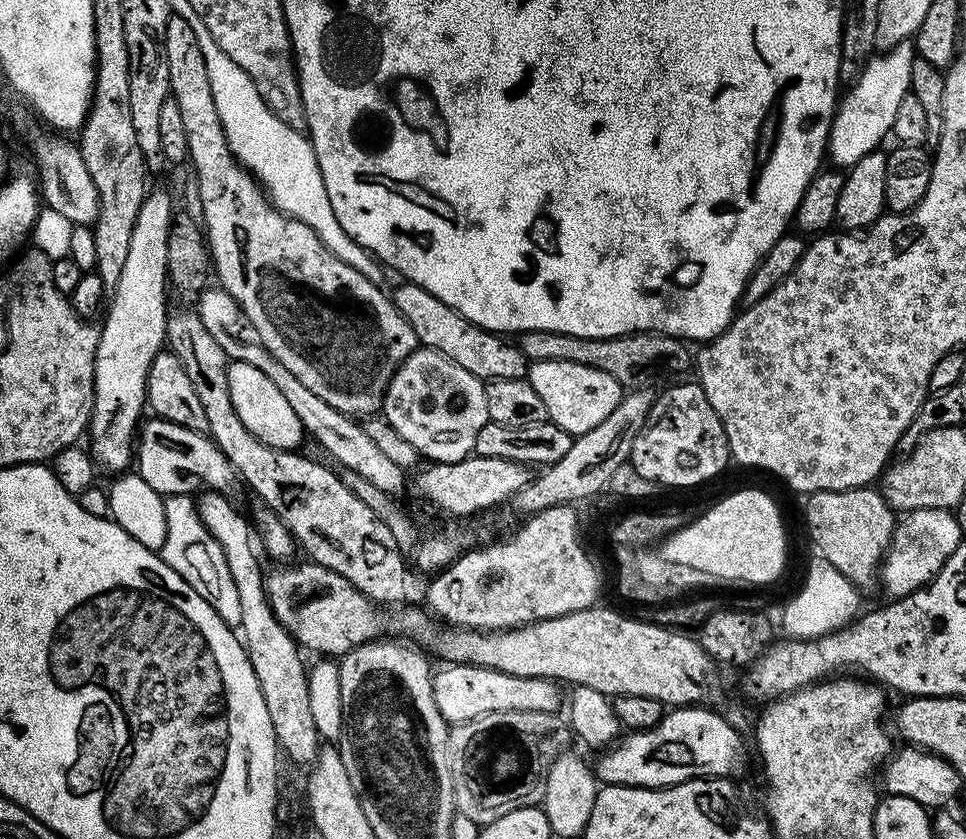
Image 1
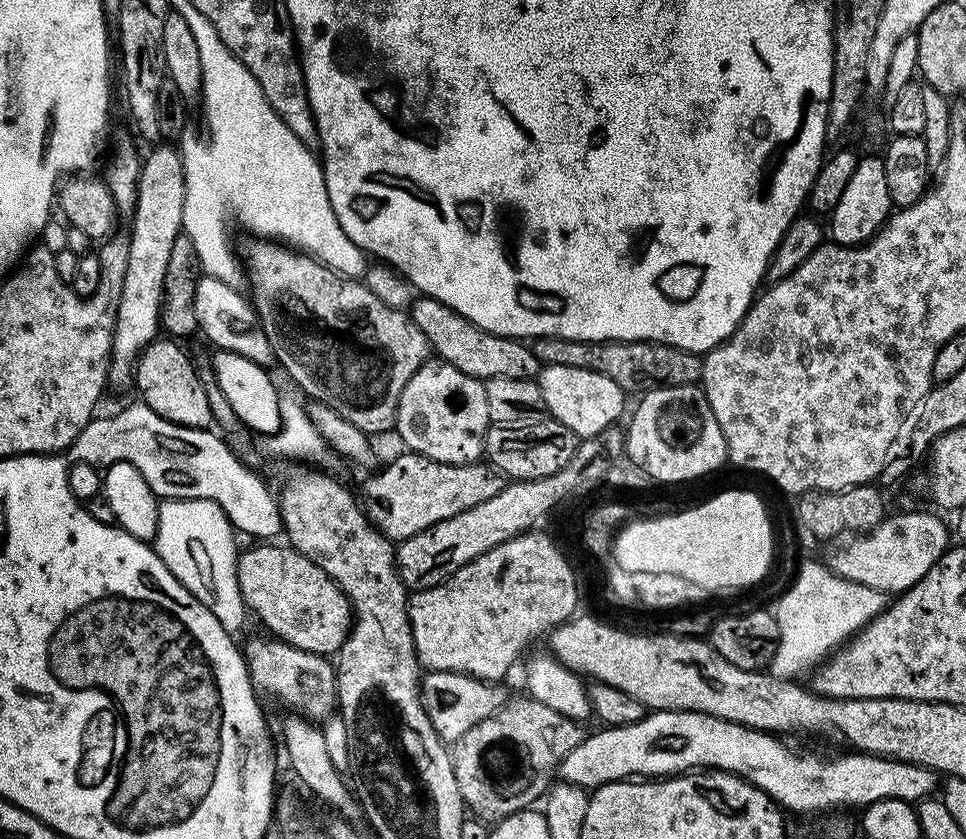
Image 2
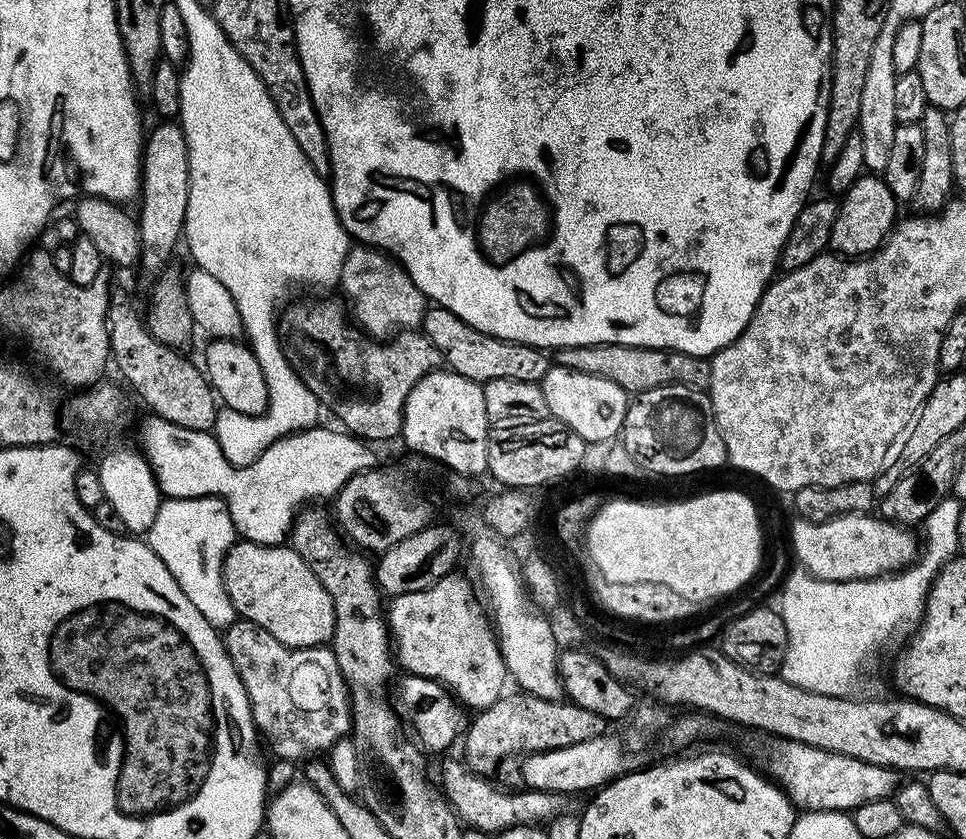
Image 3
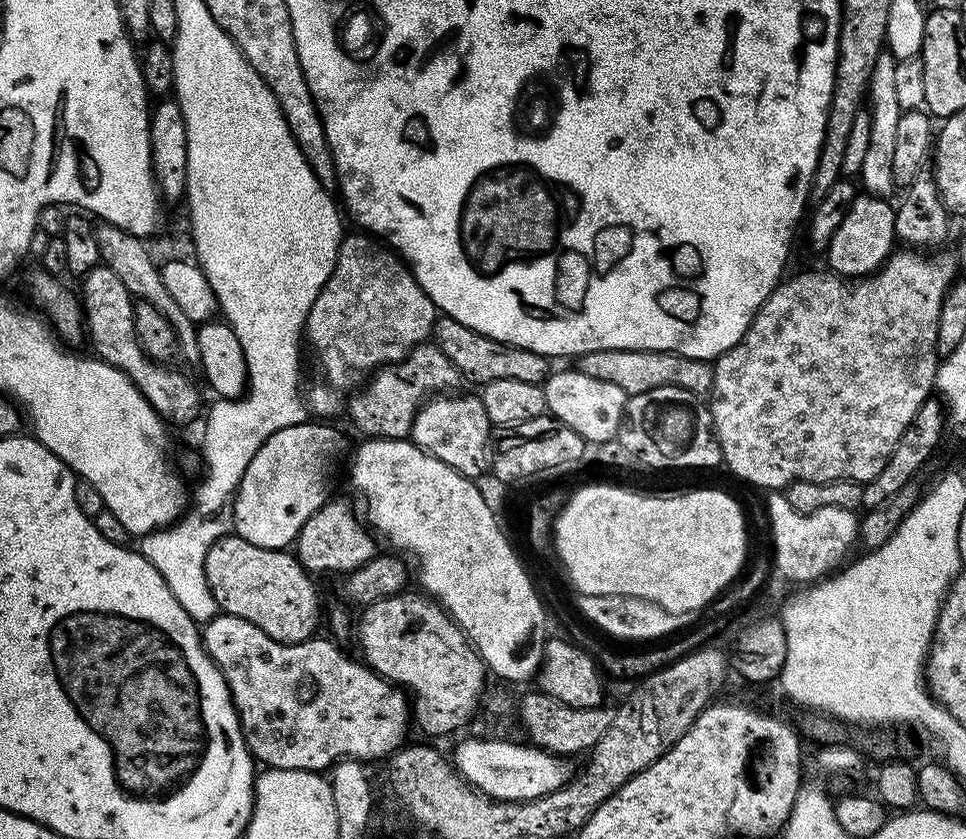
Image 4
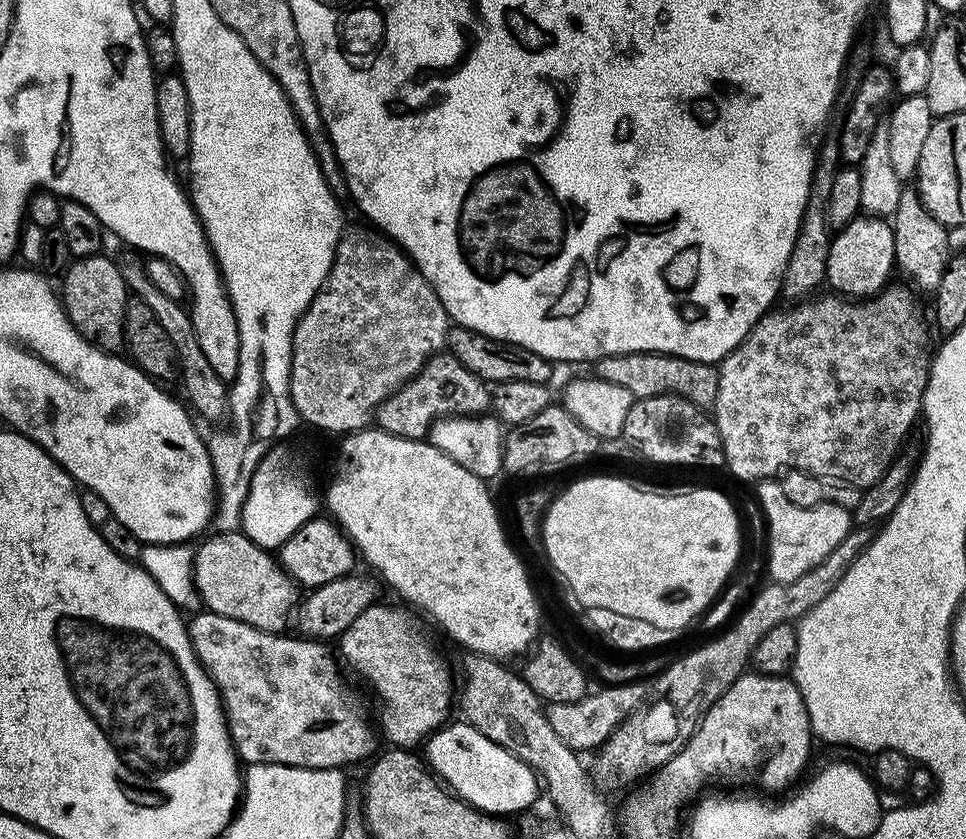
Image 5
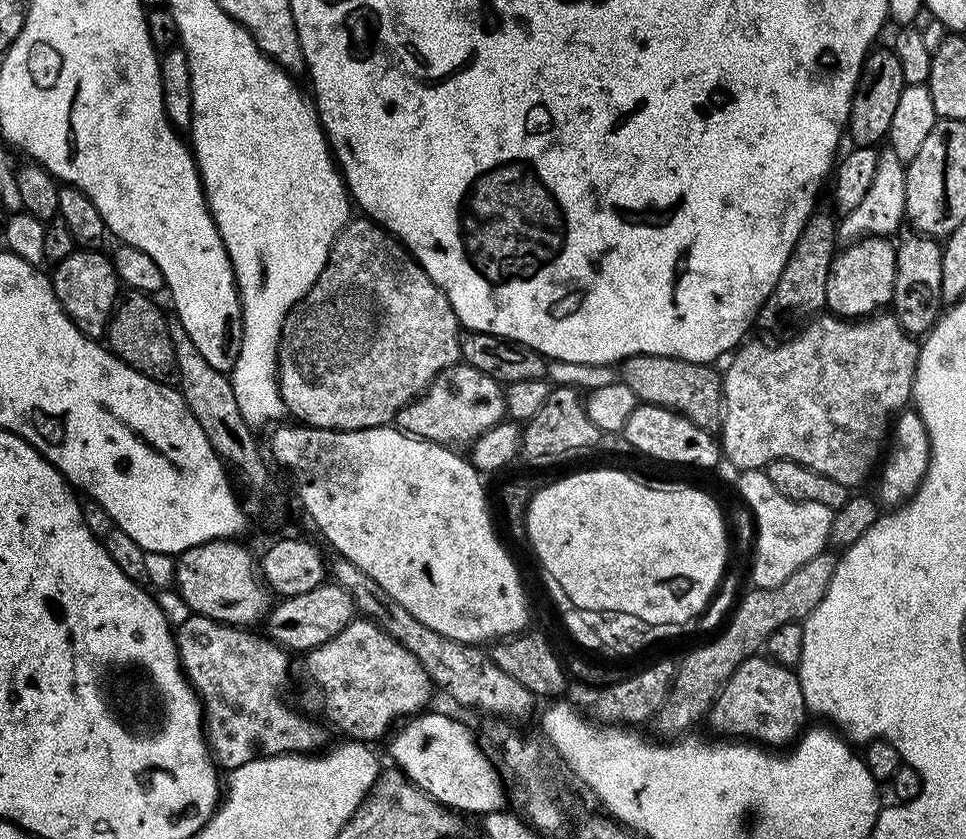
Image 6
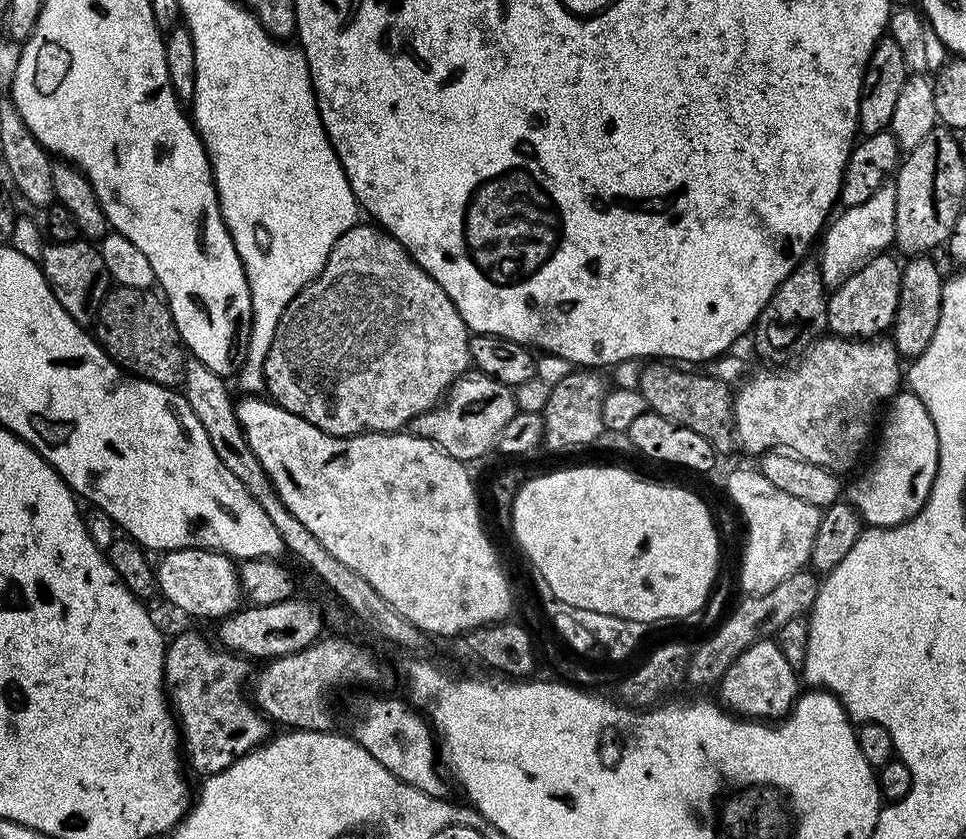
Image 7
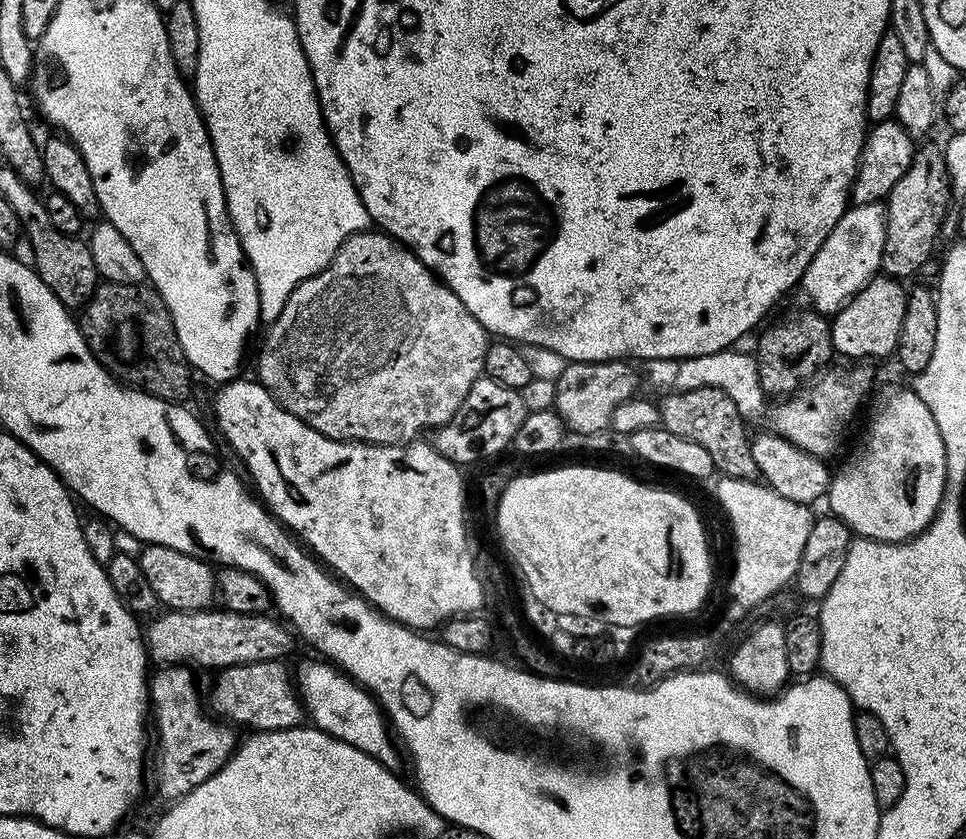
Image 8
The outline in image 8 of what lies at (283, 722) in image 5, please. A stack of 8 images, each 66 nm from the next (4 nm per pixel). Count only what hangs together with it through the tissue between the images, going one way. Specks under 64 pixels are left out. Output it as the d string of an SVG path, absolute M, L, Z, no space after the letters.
M164 666L156 671L151 673L148 685L154 752L156 748L156 788L168 802L175 802L222 770L238 747L237 729L200 709L200 692L191 667Z

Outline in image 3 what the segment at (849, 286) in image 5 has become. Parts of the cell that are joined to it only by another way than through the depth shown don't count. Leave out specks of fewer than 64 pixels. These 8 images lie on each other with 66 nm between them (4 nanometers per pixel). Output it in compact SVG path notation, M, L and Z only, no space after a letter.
M861 174L839 197L838 203L838 218L834 218L834 230L830 234L830 248L837 256L855 258L877 252L898 223L898 202L890 194L883 175Z

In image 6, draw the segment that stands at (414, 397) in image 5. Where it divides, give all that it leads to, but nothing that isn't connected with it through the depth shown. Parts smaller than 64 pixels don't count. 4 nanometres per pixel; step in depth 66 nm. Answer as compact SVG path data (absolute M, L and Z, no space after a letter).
M463 362L451 364L432 379L422 395L417 396L396 415L394 424L401 432L407 432L409 436L416 436L419 440L433 440L436 444L445 446L468 446L505 419L508 407L504 401L504 389L505 385L501 381L490 378L490 374L482 374L482 370L474 370L474 366Z

